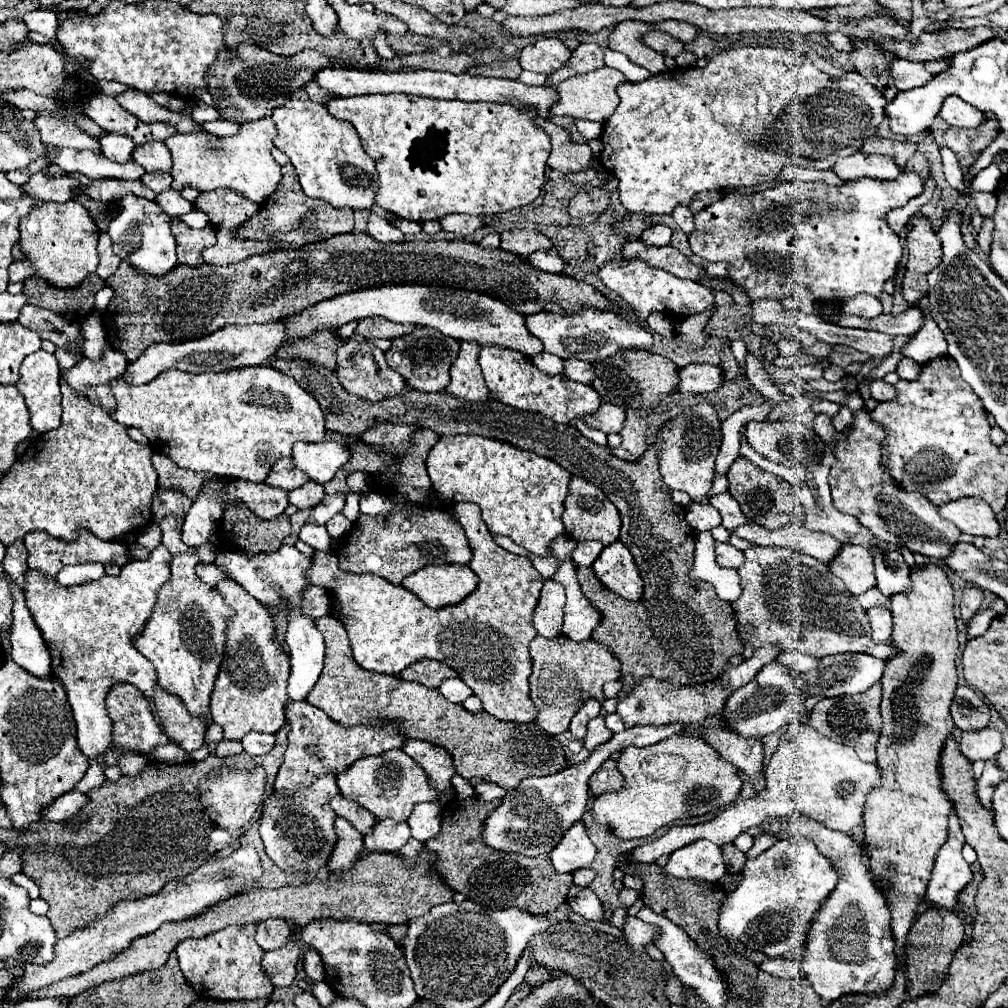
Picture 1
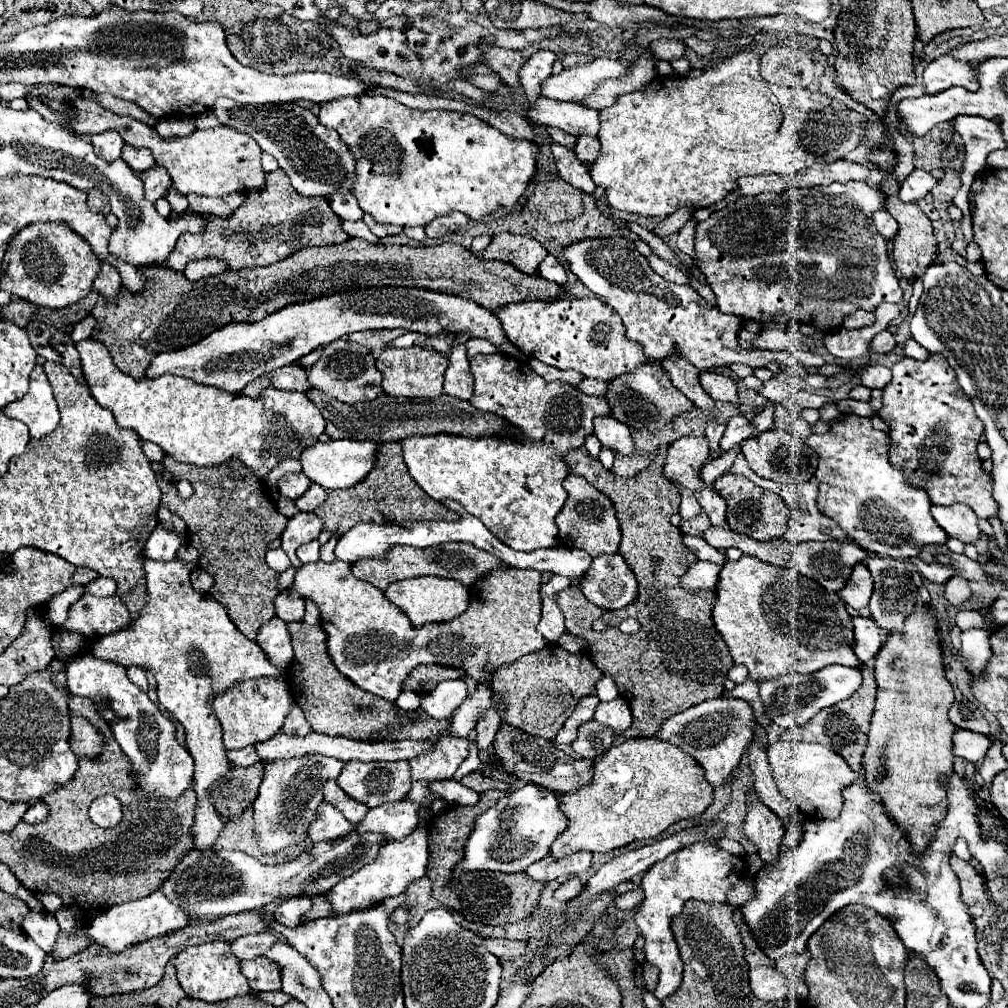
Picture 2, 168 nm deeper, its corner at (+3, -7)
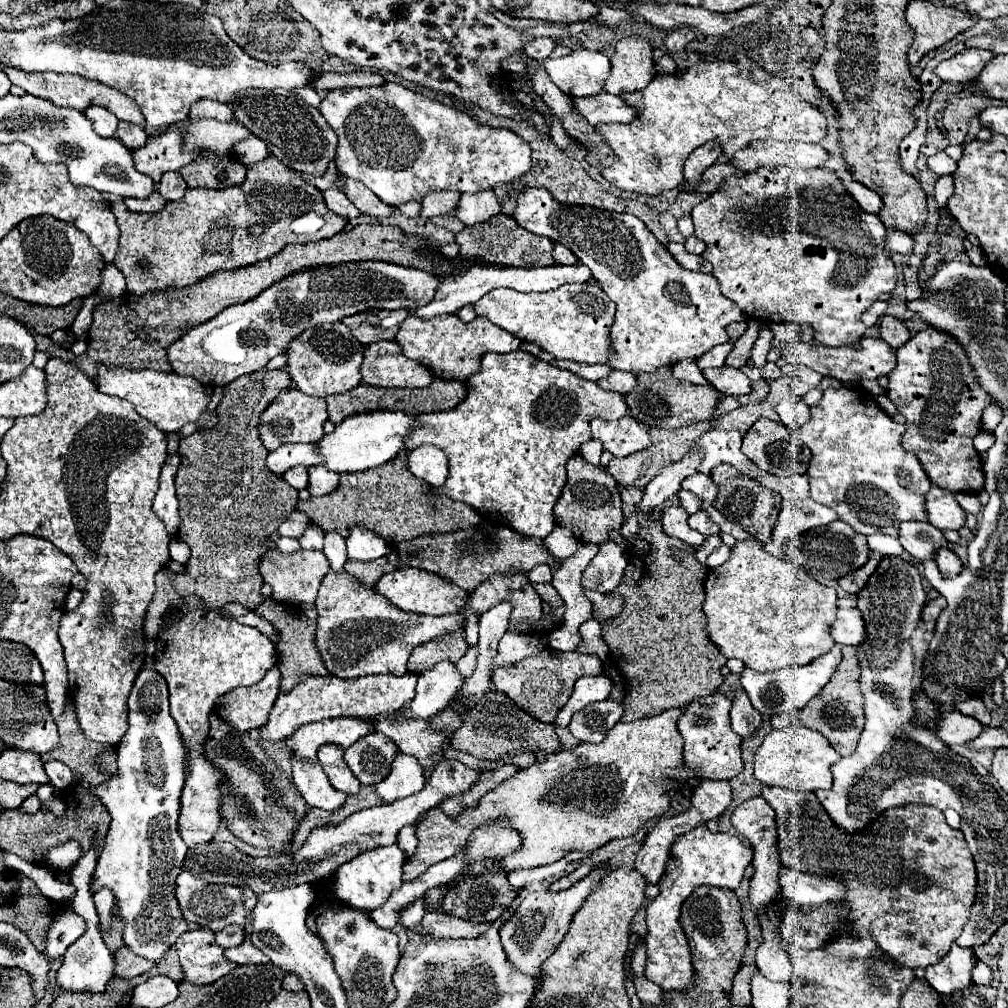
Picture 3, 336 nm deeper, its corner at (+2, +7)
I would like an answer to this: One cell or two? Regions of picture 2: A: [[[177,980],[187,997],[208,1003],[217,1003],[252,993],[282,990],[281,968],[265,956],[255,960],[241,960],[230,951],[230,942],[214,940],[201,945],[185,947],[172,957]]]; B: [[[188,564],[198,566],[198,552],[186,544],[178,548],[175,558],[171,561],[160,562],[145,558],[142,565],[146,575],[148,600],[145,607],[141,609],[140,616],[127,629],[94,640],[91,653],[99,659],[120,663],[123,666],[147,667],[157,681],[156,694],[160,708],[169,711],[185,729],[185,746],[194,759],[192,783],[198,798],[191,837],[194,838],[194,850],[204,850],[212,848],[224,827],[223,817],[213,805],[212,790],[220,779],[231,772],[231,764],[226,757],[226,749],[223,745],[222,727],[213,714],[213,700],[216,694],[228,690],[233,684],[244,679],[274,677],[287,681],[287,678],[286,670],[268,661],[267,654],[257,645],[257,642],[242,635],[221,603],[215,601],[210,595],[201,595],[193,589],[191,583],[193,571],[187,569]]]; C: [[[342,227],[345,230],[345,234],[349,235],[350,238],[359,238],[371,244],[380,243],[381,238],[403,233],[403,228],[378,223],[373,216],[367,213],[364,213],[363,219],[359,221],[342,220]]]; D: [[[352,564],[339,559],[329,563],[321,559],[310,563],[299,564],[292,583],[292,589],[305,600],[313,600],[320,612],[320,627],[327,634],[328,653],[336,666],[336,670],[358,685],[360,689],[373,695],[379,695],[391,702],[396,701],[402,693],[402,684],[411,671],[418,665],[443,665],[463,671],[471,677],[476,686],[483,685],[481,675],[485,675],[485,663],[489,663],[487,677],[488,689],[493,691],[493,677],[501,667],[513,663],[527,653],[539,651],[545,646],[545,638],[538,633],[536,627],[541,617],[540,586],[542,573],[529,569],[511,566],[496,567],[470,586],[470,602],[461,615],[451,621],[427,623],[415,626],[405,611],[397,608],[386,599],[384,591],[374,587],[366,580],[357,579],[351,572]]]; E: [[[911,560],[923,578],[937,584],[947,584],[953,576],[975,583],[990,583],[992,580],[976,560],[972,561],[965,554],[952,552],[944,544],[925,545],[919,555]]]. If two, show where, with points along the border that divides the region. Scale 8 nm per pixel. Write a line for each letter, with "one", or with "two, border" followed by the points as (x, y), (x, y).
A: two, border (241, 962), (240, 971), (247, 979), (248, 985), (253, 992)
B: one
C: two, border (361, 220), (371, 229), (380, 238)
D: one
E: one

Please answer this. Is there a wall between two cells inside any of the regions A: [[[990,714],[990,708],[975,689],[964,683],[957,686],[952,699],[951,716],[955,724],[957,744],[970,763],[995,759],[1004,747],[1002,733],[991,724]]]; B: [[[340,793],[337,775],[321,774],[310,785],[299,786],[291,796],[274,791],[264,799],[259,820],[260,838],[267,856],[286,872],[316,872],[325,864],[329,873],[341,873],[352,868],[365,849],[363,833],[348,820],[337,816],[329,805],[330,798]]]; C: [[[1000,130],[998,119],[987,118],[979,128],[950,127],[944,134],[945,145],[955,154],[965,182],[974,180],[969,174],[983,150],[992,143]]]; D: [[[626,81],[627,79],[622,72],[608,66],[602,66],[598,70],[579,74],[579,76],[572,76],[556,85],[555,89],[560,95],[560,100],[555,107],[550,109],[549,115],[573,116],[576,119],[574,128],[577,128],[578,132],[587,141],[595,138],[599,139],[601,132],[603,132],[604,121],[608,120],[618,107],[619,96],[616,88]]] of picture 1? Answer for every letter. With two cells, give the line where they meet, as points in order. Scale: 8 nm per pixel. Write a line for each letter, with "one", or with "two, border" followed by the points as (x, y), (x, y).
A: two, border (990, 724), (979, 729), (956, 730)
B: two, border (336, 815), (333, 824), (335, 840), (332, 844), (327, 863)
C: one
D: two, border (576, 119), (579, 117), (602, 123)

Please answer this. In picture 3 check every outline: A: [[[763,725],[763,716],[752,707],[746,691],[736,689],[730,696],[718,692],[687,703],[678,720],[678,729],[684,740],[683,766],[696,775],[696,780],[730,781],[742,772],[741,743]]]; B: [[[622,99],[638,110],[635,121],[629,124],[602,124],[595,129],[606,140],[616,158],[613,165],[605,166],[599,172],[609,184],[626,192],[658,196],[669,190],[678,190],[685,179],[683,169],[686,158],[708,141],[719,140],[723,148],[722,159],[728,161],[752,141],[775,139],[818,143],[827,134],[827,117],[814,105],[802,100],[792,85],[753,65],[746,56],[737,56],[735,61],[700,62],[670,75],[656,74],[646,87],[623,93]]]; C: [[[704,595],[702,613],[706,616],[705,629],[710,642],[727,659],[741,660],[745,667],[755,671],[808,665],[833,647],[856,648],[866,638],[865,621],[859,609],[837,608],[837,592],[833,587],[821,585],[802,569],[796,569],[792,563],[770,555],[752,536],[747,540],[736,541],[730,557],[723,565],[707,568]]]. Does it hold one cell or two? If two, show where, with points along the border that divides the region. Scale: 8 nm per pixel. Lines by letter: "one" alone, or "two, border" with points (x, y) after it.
A: two, border (730, 695), (731, 704), (728, 711), (730, 725), (742, 738)
B: one
C: two, border (837, 608), (836, 616), (828, 627), (829, 634), (836, 645)

